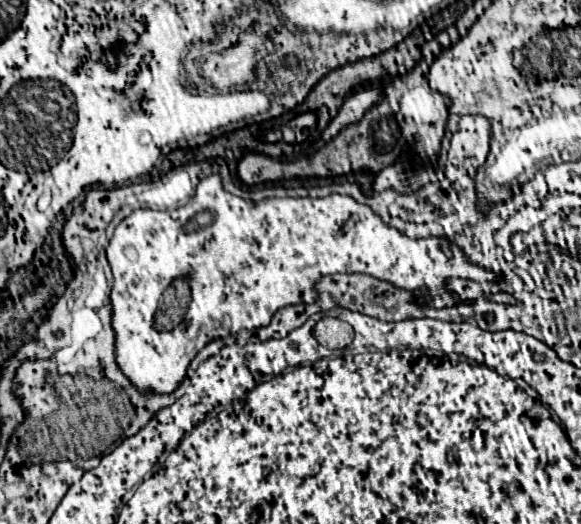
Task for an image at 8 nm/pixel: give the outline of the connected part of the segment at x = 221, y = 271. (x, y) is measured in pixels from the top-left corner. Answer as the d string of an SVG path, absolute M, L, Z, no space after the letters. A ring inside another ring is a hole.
M218 173L204 177L198 183L196 195L188 205L172 211L152 211L136 209L128 215L114 231L110 245L106 249L108 263L112 267L114 285L110 293L112 305L112 329L116 335L114 353L116 363L122 373L130 379L136 389L142 393L172 393L186 379L190 361L200 349L210 341L228 337L240 331L254 331L258 327L270 325L272 315L288 305L314 303L318 299L316 283L334 273L364 273L380 281L388 281L398 289L412 291L420 295L420 303L428 303L434 309L454 307L458 303L472 305L474 301L460 299L454 291L446 289L446 281L460 277L472 279L478 283L500 281L498 273L482 269L472 261L466 261L466 255L458 245L446 241L446 237L426 237L410 239L398 229L386 225L378 213L368 205L354 201L350 195L332 193L328 197L270 197L262 201L246 201L228 193L222 187ZM180 275L190 275L194 279L194 297L186 311L184 321L172 331L158 333L152 327L154 309L162 297L162 291L170 285L172 279Z

